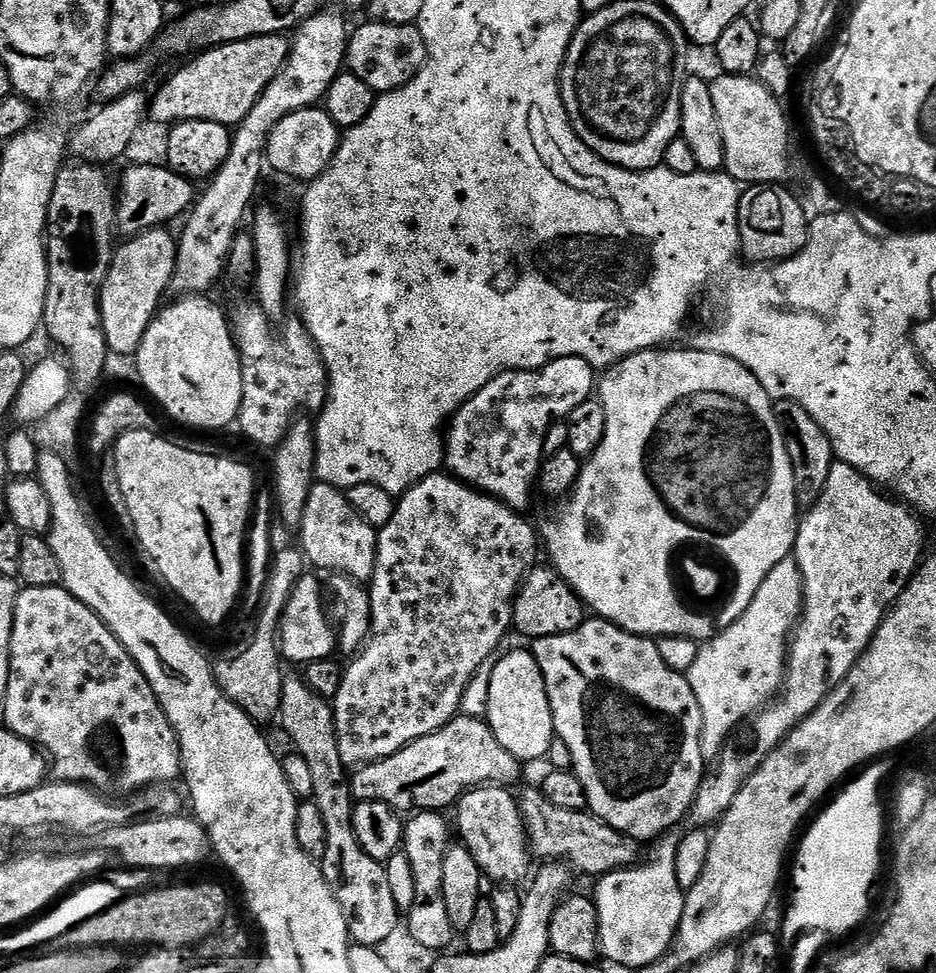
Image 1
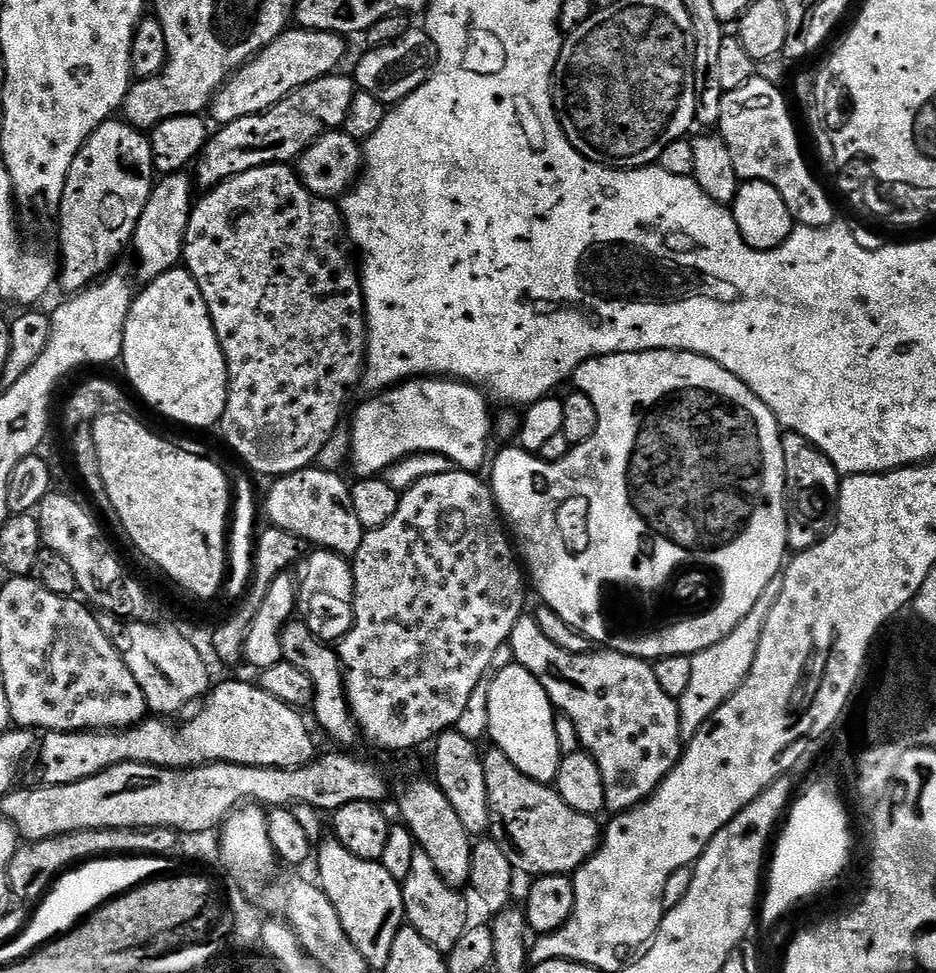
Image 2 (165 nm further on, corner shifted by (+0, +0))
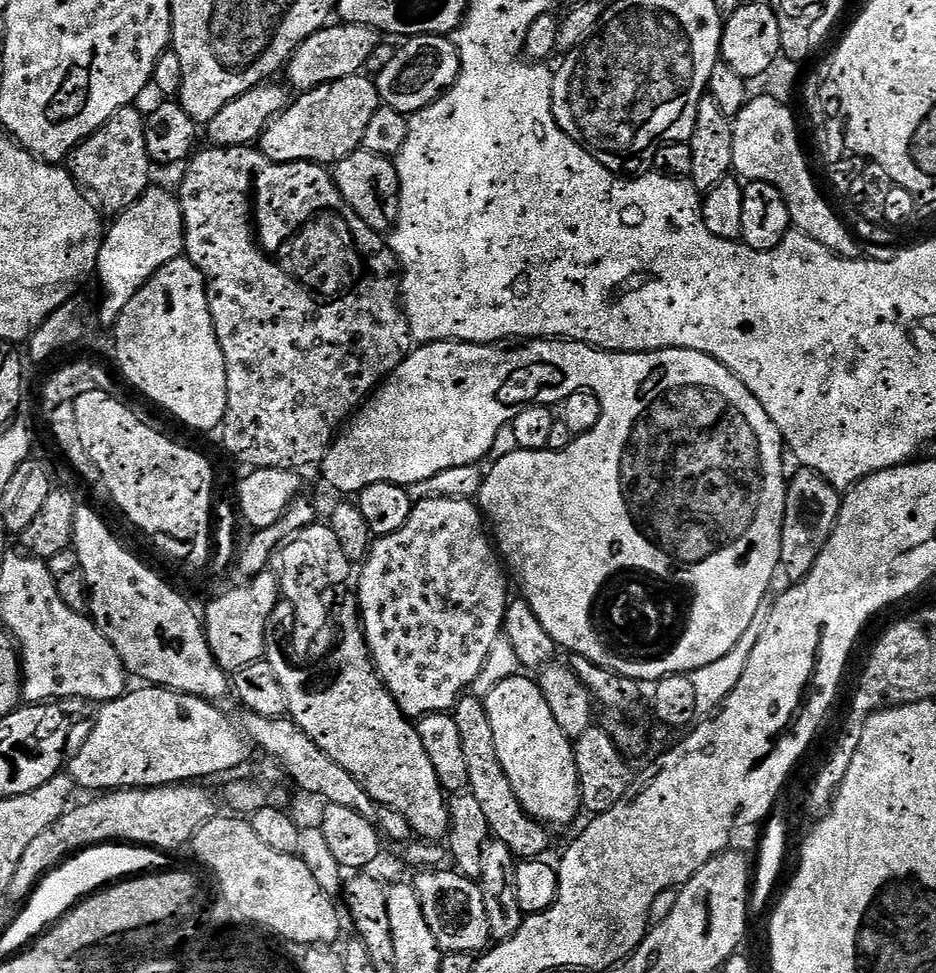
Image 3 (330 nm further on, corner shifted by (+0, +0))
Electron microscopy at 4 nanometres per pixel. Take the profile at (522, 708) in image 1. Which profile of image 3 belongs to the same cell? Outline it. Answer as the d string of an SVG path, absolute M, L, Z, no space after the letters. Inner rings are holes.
M517 674L498 682L483 697L486 714L494 730L494 746L498 762L502 762L502 770L506 770L506 778L510 778L510 786L514 786L514 794L518 802L522 802L524 811L528 815L545 826L568 824L582 812L578 770L572 753L573 741L569 740L566 734L562 734L558 722L554 722L554 714L550 711L550 706L546 706L546 698L539 683L535 679L527 680L524 676L527 675Z

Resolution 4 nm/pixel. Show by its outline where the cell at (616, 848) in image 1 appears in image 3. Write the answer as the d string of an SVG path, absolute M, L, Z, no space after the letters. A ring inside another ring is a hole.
M465 694L461 696L451 715L454 722L458 722L458 734L462 737L462 751L466 757L467 791L478 802L486 822L490 822L492 836L501 840L520 860L543 857L544 851L552 844L552 836L548 833L551 831L539 820L528 815L522 802L518 802L514 786L510 786L510 778L506 778L506 770L502 770L502 762L498 762L494 730L490 726L483 699L476 694Z

